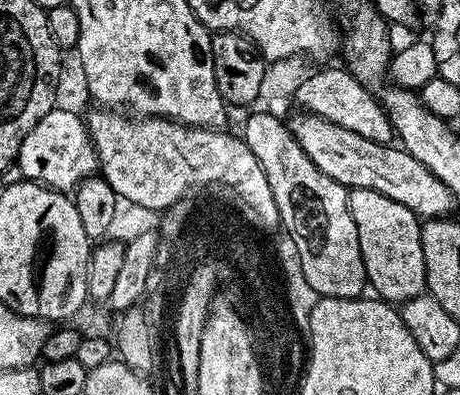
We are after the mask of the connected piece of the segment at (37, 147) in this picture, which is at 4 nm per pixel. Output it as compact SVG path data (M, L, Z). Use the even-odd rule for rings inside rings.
M55 108L47 112L24 136L20 144L16 170L19 170L23 179L31 182L40 182L51 190L63 192L73 191L85 178L92 174L86 161L95 157L94 147L90 144L90 131L87 130L83 115L74 110Z

